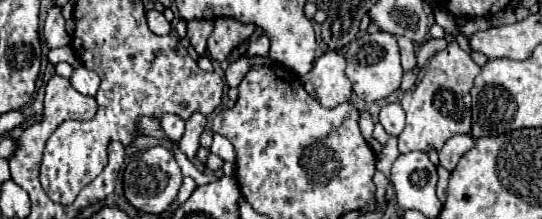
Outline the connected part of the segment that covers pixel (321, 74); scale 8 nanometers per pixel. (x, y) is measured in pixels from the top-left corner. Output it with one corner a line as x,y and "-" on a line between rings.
337,51
323,53
301,81
323,107
335,107
351,97
351,81
345,77
345,57

